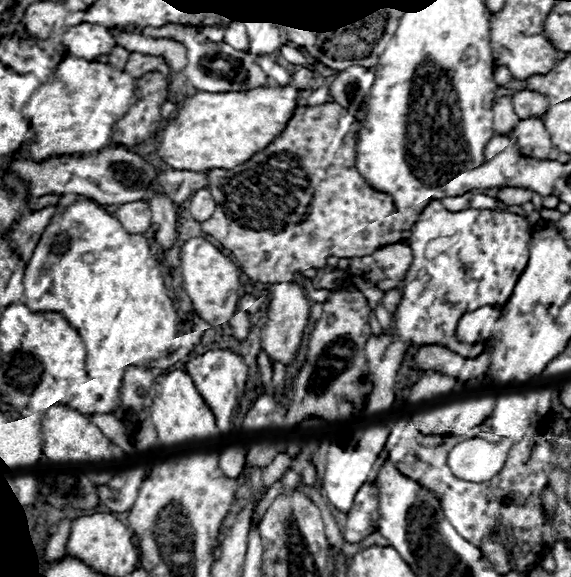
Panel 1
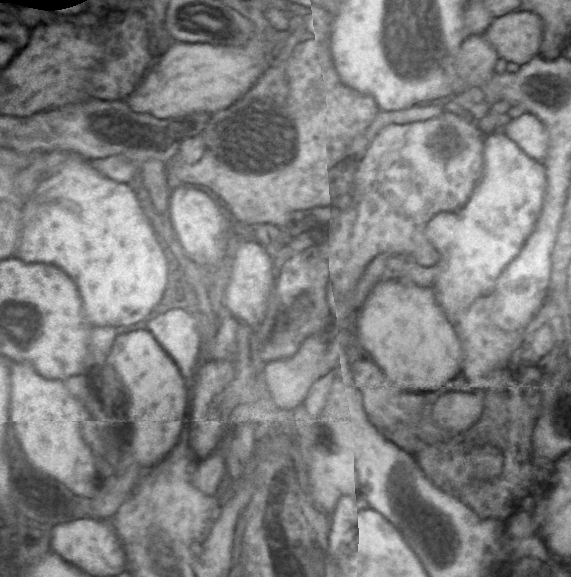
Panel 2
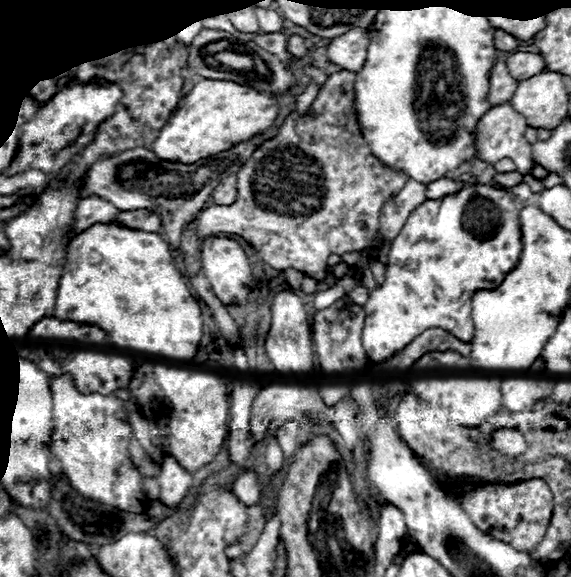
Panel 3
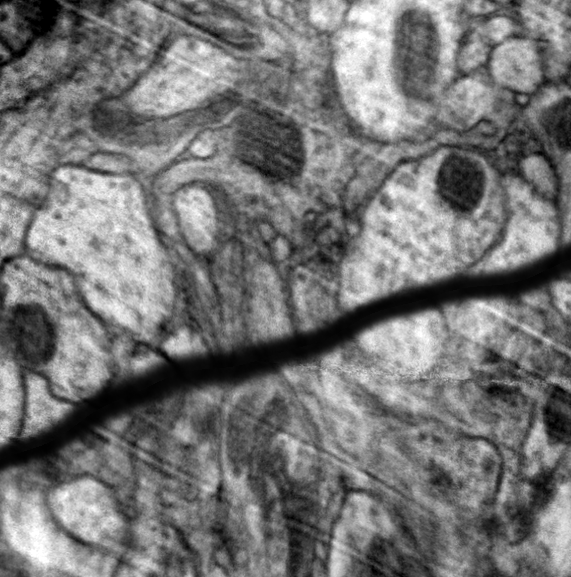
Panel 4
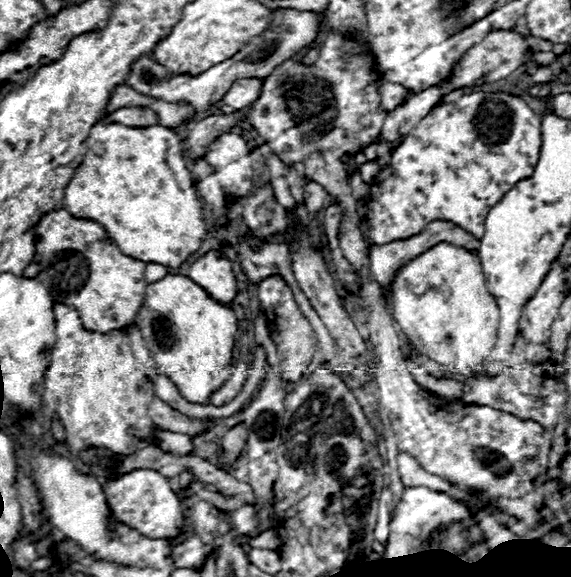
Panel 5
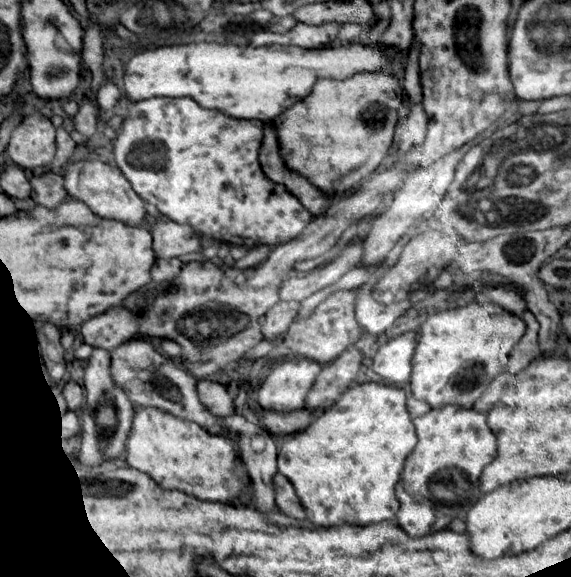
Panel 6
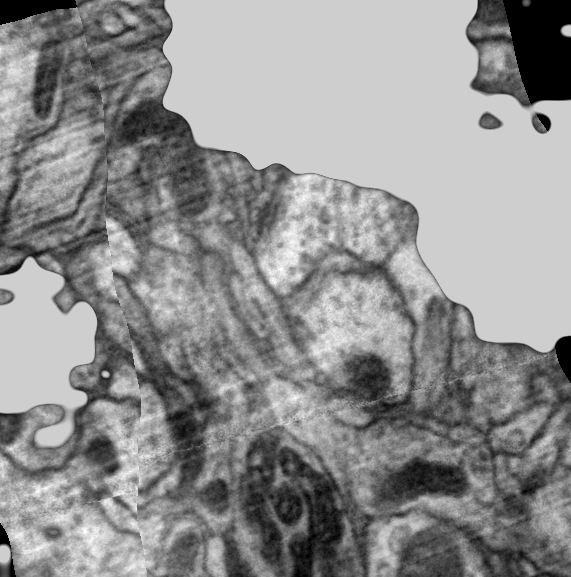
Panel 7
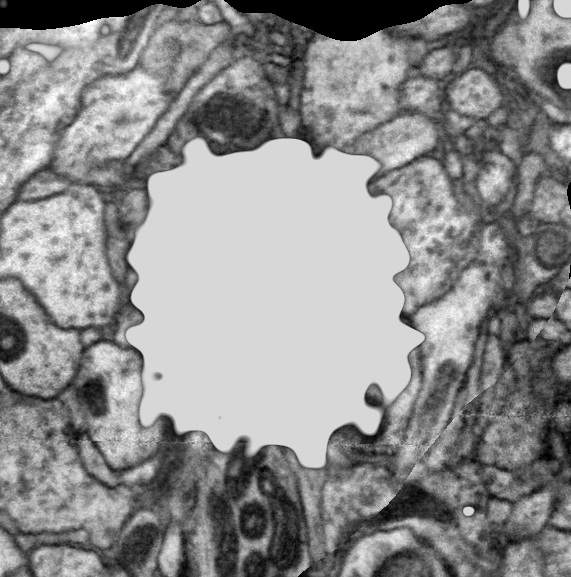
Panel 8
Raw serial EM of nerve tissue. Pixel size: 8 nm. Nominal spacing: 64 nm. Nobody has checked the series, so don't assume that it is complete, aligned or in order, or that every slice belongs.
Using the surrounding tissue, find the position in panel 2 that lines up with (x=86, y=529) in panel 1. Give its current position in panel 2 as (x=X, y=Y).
(x=68, y=534)

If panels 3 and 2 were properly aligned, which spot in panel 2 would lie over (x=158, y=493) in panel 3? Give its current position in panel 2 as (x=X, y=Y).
(x=114, y=480)

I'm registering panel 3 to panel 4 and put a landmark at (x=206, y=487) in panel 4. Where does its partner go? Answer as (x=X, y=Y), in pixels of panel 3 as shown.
(x=264, y=540)

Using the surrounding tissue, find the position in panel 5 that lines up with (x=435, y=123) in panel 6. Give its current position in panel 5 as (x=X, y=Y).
(x=414, y=395)

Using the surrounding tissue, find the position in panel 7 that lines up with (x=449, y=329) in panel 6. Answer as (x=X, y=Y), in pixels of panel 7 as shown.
(x=149, y=416)

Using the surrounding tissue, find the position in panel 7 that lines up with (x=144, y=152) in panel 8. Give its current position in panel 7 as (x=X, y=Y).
(x=88, y=204)

